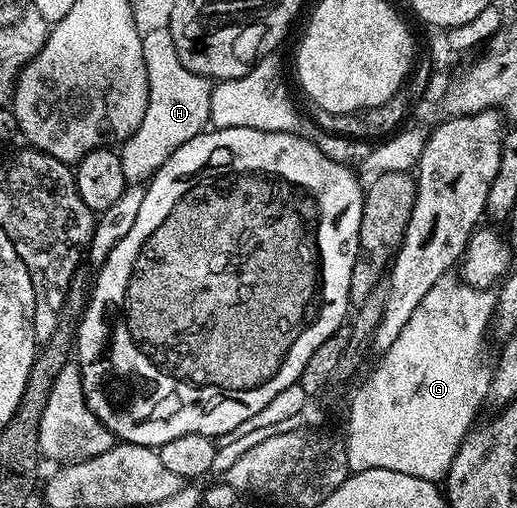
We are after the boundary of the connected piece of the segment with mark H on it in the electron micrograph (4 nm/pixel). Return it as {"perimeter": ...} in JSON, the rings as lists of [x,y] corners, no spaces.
{"perimeter":[[[158,28],[141,40],[142,66],[147,69],[148,102],[139,128],[120,147],[120,163],[126,183],[143,184],[157,173],[175,148],[202,133],[210,123],[214,83],[193,74],[179,60],[169,28]]]}

